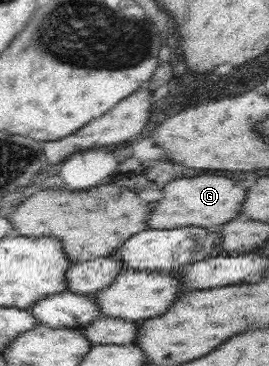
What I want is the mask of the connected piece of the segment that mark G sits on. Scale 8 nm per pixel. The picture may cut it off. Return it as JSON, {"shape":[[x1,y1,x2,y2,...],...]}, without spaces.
{"shape":[[194,176,178,178,164,186,164,197,154,203,148,218,150,229,174,229,188,226,216,229,229,220,240,217,246,198,247,184,240,178,224,176]]}

